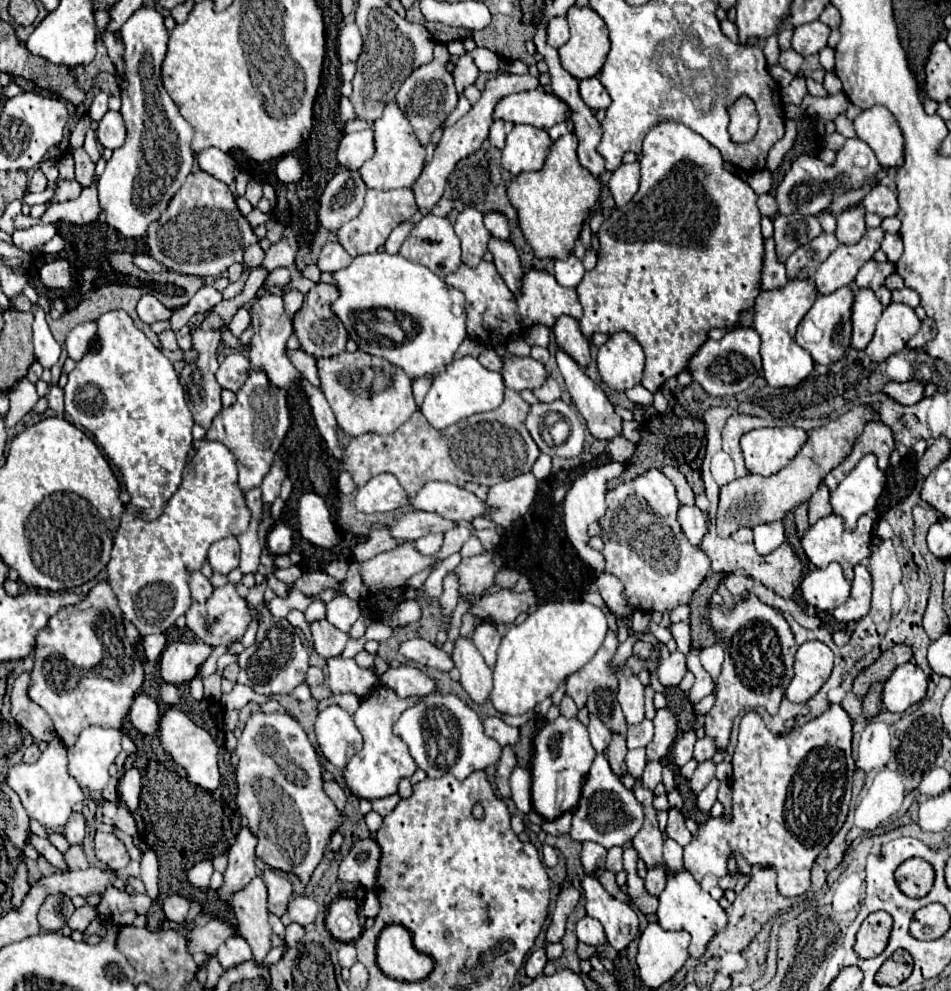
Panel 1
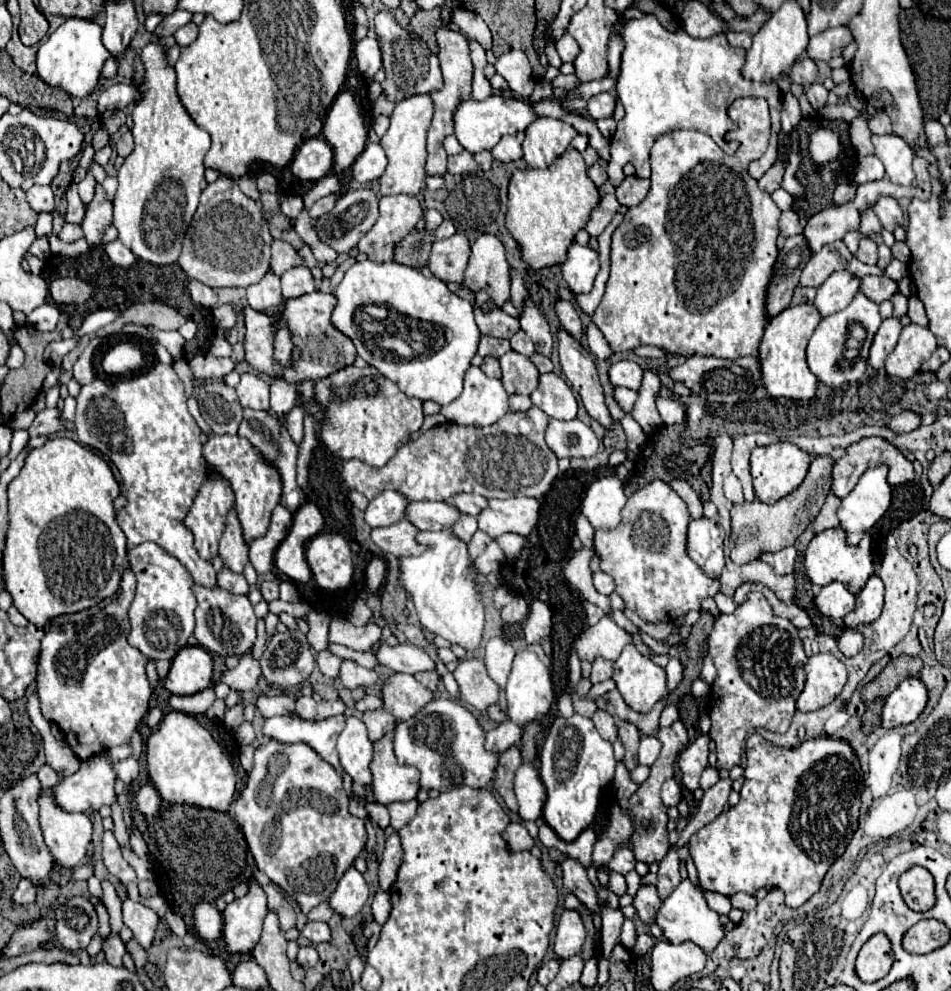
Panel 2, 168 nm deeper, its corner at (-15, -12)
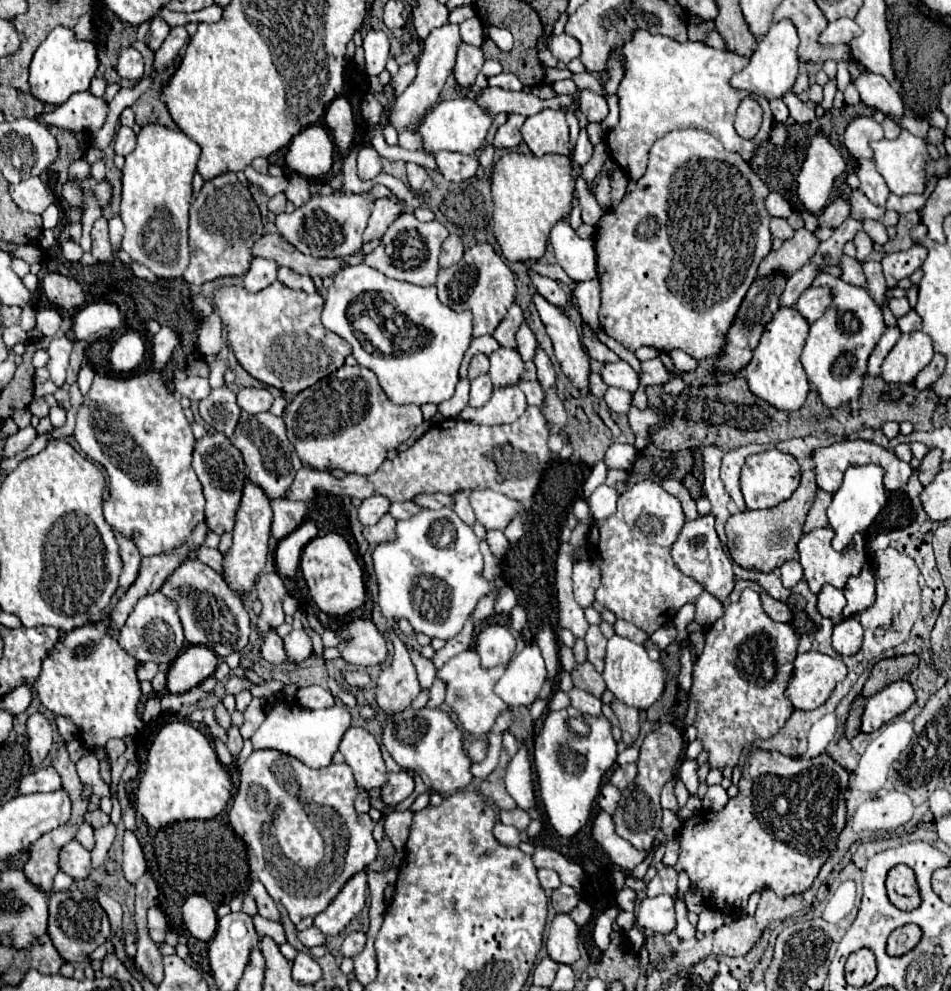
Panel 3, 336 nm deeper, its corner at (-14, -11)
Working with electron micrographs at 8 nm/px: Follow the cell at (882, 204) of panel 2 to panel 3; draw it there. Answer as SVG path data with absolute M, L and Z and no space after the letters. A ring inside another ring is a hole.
M858 160L856 174L860 178L860 188L864 190L864 194L876 206L884 206L886 200L888 200L888 196L890 196L890 190L886 186L884 178L878 174L878 170L874 166L874 160Z

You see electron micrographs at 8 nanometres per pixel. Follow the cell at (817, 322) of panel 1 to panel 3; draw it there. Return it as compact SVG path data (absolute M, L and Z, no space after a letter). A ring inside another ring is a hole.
M820 274L818 280L822 286L832 288L834 300L824 316L810 326L810 336L802 352L802 366L808 380L818 388L822 402L828 408L838 408L842 402L848 402L860 394L868 356L880 340L886 324L882 320L880 306L870 298L868 290L846 284L832 274Z

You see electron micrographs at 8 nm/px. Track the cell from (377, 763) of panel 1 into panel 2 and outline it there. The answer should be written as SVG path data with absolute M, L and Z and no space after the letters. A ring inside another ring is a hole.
M389 731L383 739L375 743L375 755L371 761L371 787L375 801L381 805L415 799L419 791L419 771L415 771L415 767L403 767L397 763L391 739L393 731Z

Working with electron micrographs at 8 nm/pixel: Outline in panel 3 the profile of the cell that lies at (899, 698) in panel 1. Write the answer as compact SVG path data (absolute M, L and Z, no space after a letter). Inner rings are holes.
M898 680L886 686L882 692L874 694L862 716L862 732L876 732L882 724L904 714L916 702L914 688L908 680Z

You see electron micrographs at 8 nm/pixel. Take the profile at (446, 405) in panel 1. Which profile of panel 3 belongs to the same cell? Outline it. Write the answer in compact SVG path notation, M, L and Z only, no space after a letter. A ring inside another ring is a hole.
M478 376L472 380L472 386L470 386L470 406L472 408L480 408L484 406L490 396L494 392L494 384L490 382L490 376Z

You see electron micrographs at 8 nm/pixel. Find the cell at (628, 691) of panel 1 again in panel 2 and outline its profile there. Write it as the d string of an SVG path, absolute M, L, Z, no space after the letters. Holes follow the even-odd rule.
M633 643L625 645L613 663L613 681L623 701L639 713L651 711L651 707L669 693L665 669L641 655Z

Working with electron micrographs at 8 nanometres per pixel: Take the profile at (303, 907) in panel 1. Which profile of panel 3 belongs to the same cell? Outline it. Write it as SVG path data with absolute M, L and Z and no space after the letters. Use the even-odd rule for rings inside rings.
M310 926L308 930L302 930L302 932L298 934L298 938L300 938L302 944L308 946L308 948L312 948L312 946L322 946L322 944L326 942L326 936L324 936L316 926Z

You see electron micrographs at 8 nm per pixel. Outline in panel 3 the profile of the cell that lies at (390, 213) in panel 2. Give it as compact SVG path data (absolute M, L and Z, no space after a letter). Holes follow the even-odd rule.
M380 198L374 202L372 216L368 220L368 228L364 232L364 242L370 242L374 238L382 238L382 234L388 230L388 226L400 218L402 204L398 198Z

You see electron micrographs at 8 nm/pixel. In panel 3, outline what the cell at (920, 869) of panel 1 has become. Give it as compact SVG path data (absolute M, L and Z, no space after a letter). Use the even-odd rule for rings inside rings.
M894 866L886 878L886 890L890 902L900 910L914 910L920 906L922 898L918 894L918 882L910 866Z

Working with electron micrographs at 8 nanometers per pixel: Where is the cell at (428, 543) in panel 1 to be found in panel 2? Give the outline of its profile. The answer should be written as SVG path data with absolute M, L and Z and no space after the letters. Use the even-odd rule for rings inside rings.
M463 513L463 515L457 519L457 523L453 525L453 531L455 531L455 535L459 535L459 539L469 541L469 539L473 537L473 533L477 531L477 517Z

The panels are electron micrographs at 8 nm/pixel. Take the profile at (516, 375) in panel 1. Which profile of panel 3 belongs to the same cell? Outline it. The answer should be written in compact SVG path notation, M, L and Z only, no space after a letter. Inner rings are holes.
M498 348L490 354L490 372L494 386L516 386L524 376L524 360L516 348Z

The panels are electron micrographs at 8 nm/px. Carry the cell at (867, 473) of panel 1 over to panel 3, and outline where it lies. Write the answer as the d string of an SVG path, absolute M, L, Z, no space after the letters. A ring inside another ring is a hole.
M866 464L866 466L850 466L844 474L844 484L838 492L834 492L832 504L828 508L828 520L830 520L830 528L836 532L832 546L834 550L844 550L850 542L852 536L856 532L866 530L874 518L878 516L878 512L884 508L886 504L886 490L882 484L882 476L884 470L878 464Z

